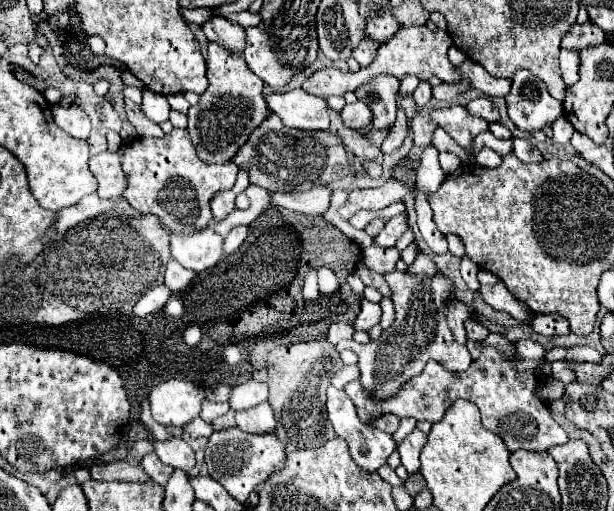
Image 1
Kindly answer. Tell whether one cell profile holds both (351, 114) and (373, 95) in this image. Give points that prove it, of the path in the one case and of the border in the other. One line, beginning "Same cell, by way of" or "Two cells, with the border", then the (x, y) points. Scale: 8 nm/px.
Two cells, with the border (358, 99), (365, 101), (365, 104), (368, 104), (369, 108), (372, 108), (373, 111), (371, 124), (360, 129)

